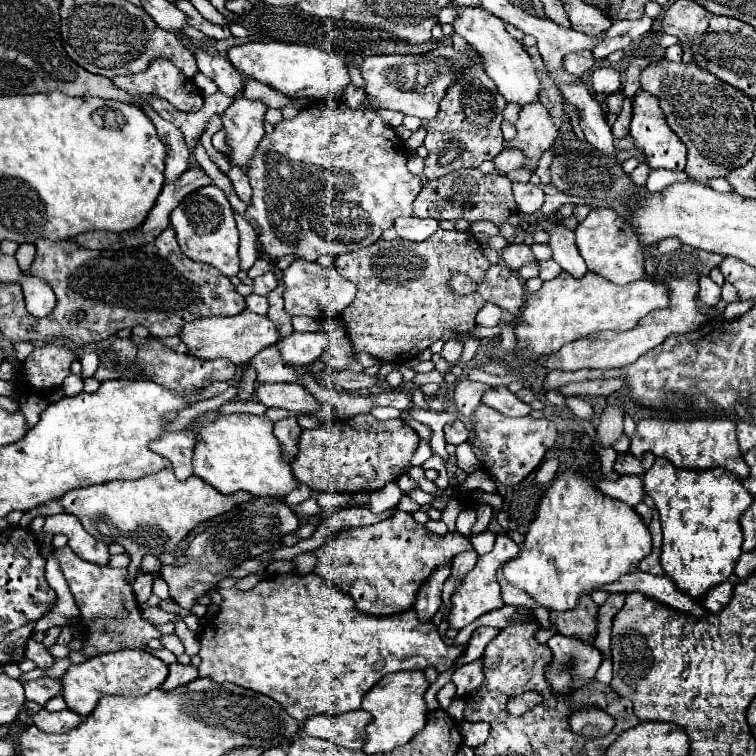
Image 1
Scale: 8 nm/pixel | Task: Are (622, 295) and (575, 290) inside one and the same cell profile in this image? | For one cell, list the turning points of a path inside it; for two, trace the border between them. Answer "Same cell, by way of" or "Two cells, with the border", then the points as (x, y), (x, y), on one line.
Same cell, by way of (598, 293)

